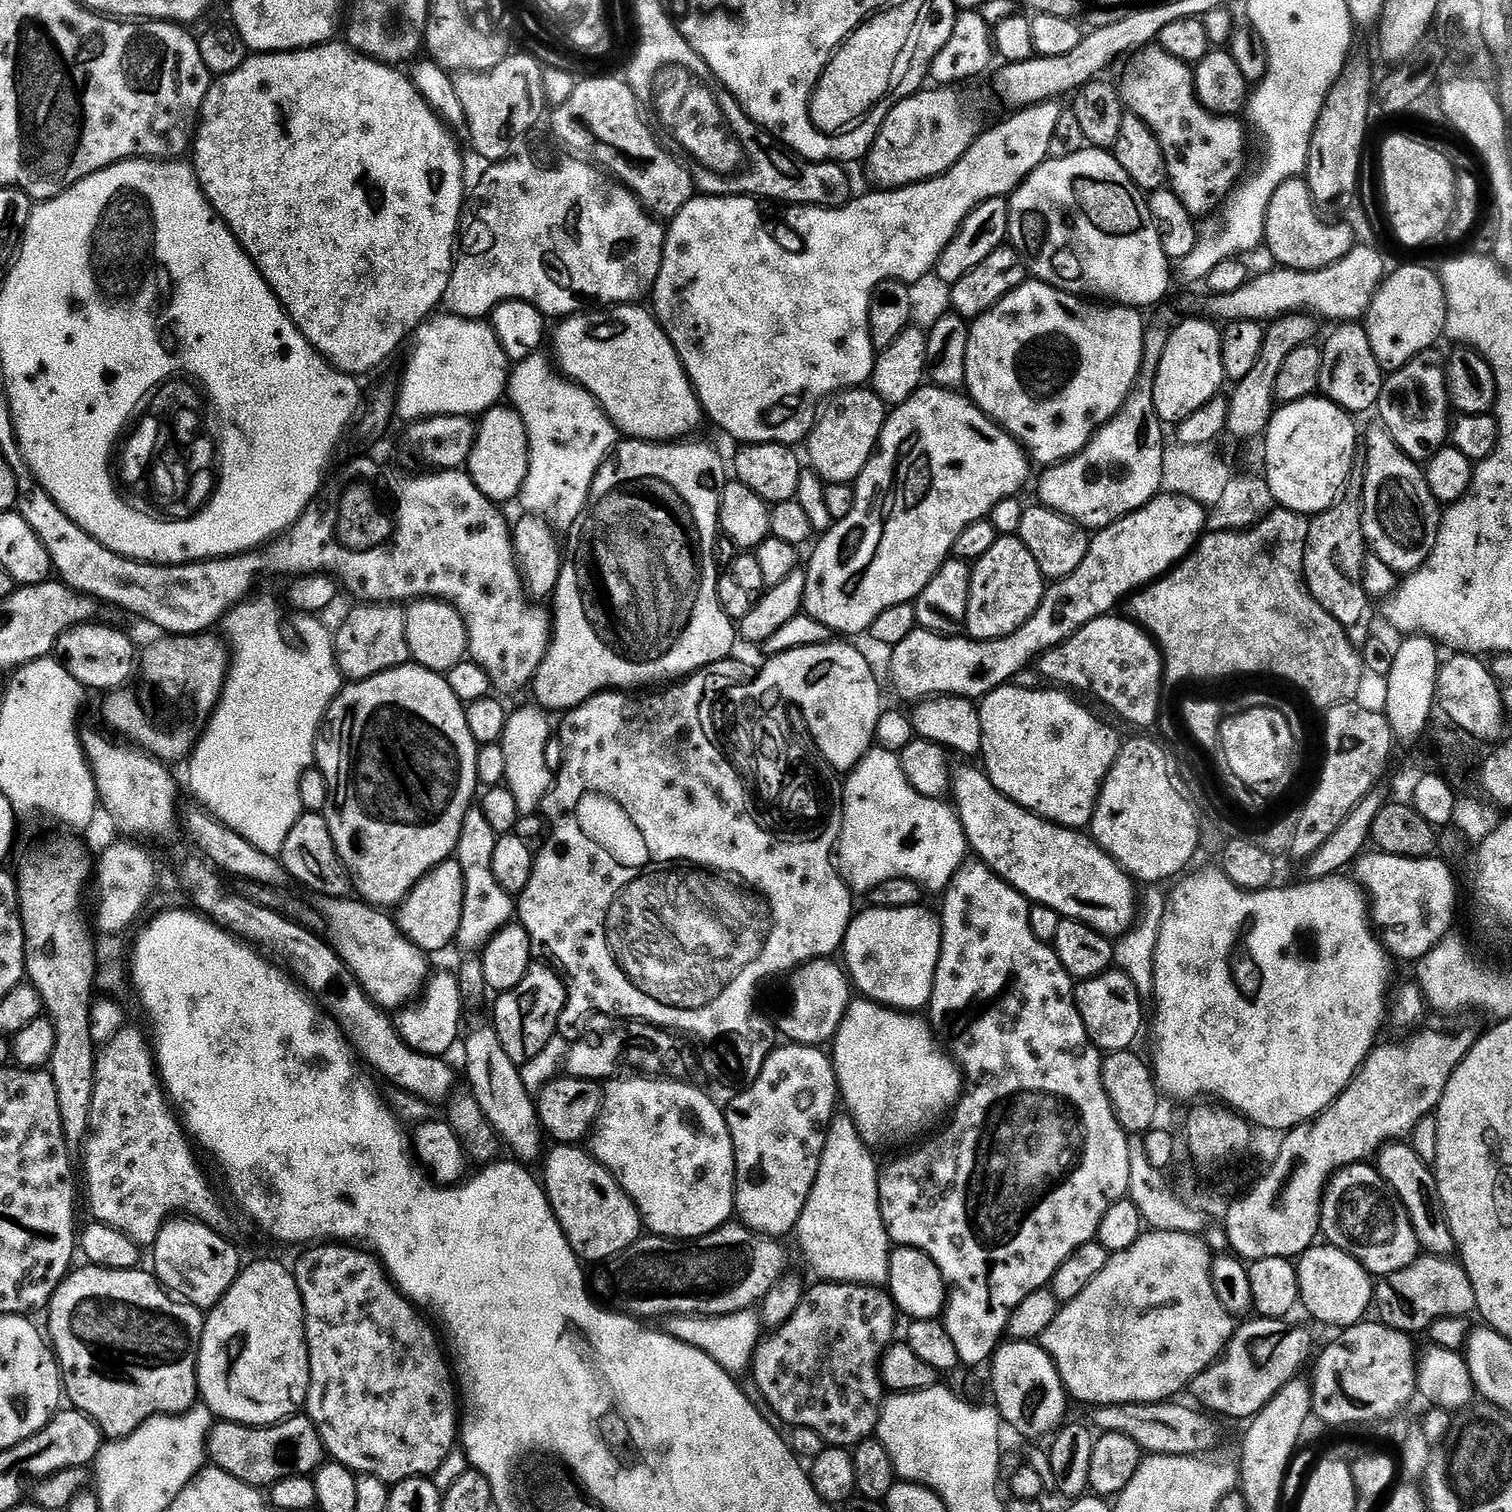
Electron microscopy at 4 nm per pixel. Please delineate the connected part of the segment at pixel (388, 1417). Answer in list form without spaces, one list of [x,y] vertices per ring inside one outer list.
[[[312,1246],[300,1256],[300,1261],[297,1262],[296,1268],[294,1267],[294,1275],[296,1277],[296,1286],[300,1291],[300,1297],[302,1298],[302,1306],[304,1307],[304,1342],[308,1345],[308,1399],[306,1401],[306,1415],[311,1420],[316,1432],[320,1435],[320,1440],[324,1444],[324,1451],[335,1463],[345,1464],[351,1472],[357,1474],[363,1474],[365,1476],[373,1476],[378,1478],[381,1482],[389,1486],[395,1486],[403,1482],[403,1480],[409,1480],[415,1476],[423,1476],[425,1478],[431,1477],[434,1472],[438,1471],[442,1466],[442,1462],[446,1461],[448,1455],[450,1455],[458,1444],[458,1392],[454,1387],[454,1376],[450,1371],[449,1361],[440,1353],[440,1344],[436,1341],[436,1336],[432,1333],[433,1325],[423,1320],[421,1313],[417,1311],[414,1305],[411,1304],[404,1296],[401,1296],[396,1291],[392,1282],[386,1277],[384,1270],[377,1264],[377,1261],[373,1259],[371,1255],[362,1256],[358,1252],[354,1252],[350,1246]]]

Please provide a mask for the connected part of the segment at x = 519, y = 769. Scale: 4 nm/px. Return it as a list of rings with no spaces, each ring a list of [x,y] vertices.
[[[539,706],[520,708],[513,711],[506,722],[504,736],[500,739],[502,754],[506,754],[506,774],[504,784],[514,794],[518,810],[522,814],[532,814],[543,805],[544,795],[554,783],[553,769],[548,769],[548,735],[554,728],[548,725],[549,713]]]

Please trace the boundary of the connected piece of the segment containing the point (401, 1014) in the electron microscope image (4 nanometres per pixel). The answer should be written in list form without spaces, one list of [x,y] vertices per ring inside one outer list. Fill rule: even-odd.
[[[433,971],[427,977],[422,991],[419,993],[417,1004],[409,1003],[395,1013],[394,1023],[400,1031],[400,1037],[414,1050],[427,1056],[447,1057],[452,1047],[457,1047],[462,1036],[460,1028],[460,1011],[465,1001],[462,999],[460,981],[455,975],[448,972]],[[412,1004],[412,1005],[411,1005]],[[409,1006],[409,1008],[407,1008]]]

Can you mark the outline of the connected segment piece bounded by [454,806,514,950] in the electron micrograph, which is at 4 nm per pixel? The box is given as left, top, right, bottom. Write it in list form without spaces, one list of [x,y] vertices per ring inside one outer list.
[[[479,806],[468,809],[462,822],[461,834],[454,858],[460,864],[464,879],[464,901],[462,902],[462,922],[456,935],[458,944],[468,948],[464,950],[480,950],[488,943],[488,939],[509,923],[514,916],[513,897],[506,893],[494,882],[494,846],[498,837],[494,830],[490,830],[490,822],[486,822],[486,814]]]

